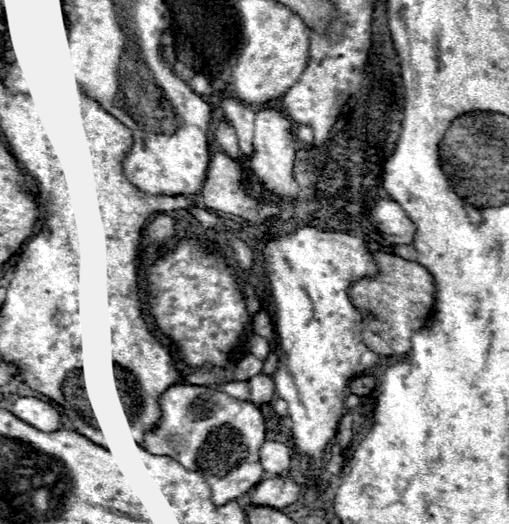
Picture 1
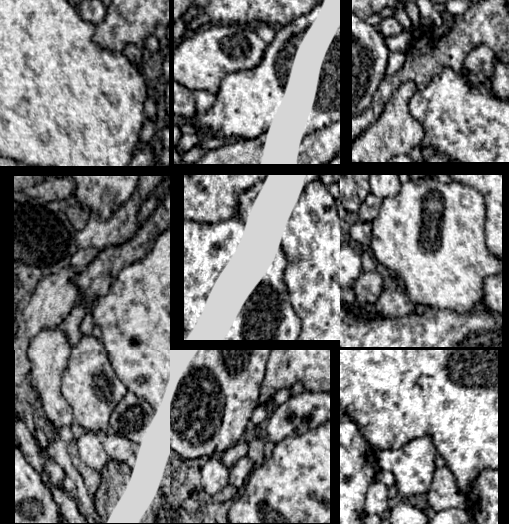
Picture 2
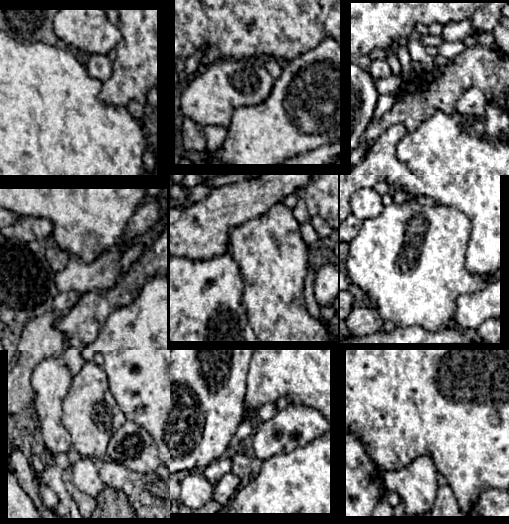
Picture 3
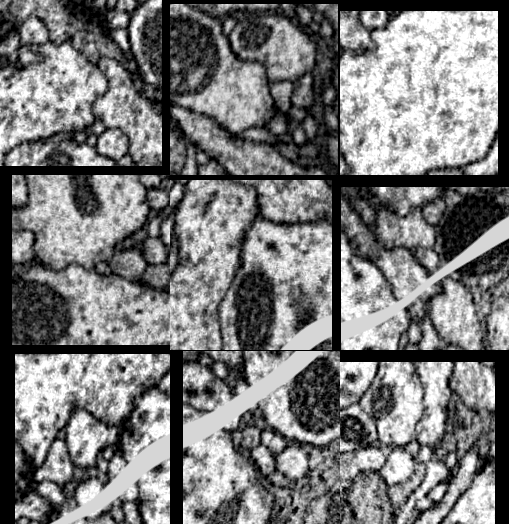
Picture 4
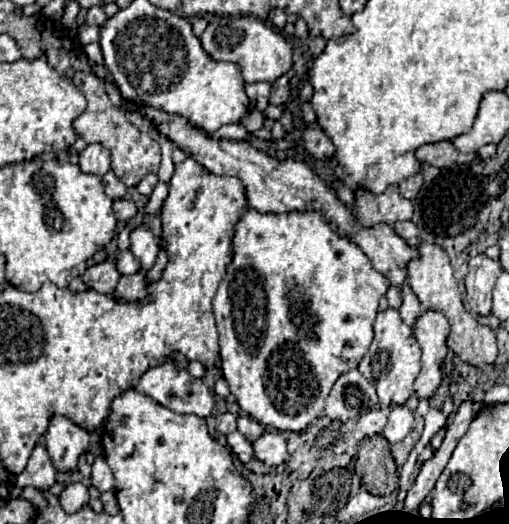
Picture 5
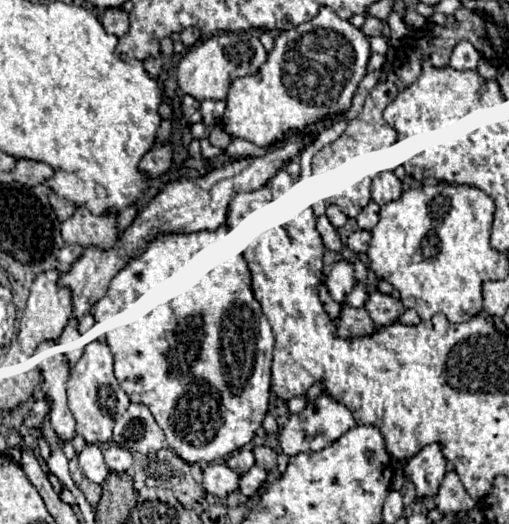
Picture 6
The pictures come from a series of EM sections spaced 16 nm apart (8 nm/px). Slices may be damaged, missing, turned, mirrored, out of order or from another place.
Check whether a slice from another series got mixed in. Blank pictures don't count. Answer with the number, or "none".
1

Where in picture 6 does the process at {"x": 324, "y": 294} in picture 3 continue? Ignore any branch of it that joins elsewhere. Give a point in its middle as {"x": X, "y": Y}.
{"x": 341, "y": 281}

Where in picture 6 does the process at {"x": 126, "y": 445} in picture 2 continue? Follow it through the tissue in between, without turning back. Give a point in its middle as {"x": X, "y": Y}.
{"x": 118, "y": 458}

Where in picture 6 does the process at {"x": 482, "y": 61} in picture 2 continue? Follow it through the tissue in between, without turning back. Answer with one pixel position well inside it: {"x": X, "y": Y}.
{"x": 465, "y": 58}

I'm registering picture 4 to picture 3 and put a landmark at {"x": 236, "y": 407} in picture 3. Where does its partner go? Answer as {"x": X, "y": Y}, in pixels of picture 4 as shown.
{"x": 251, "y": 367}

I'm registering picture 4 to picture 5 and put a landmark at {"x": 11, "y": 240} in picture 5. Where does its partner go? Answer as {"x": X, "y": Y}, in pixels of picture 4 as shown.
{"x": 41, "y": 218}

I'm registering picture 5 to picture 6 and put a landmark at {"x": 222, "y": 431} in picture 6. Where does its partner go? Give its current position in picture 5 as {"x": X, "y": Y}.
{"x": 266, "y": 399}

